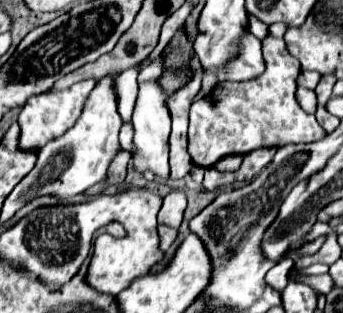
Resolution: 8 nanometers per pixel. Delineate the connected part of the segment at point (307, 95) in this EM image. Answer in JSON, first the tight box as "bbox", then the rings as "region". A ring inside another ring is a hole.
{"bbox":[297,87,317,113],"region":[[[299,87],[299,89],[297,89],[297,101],[299,101],[299,105],[301,105],[307,113],[315,113],[315,109],[317,109],[317,107],[309,107],[309,105],[313,103],[313,99],[315,99],[313,91],[303,89],[303,87]]]}

